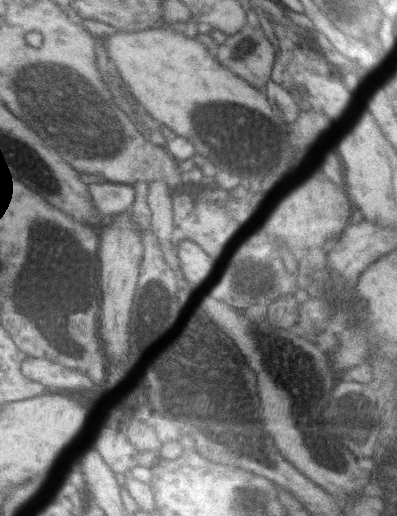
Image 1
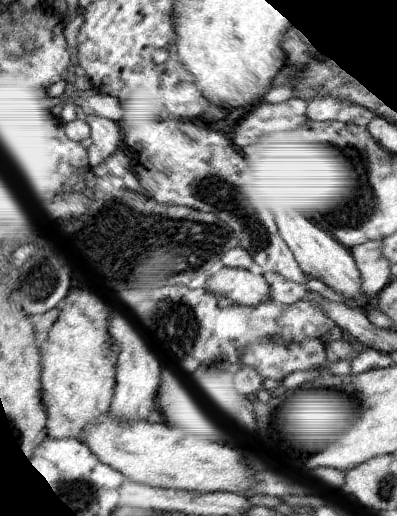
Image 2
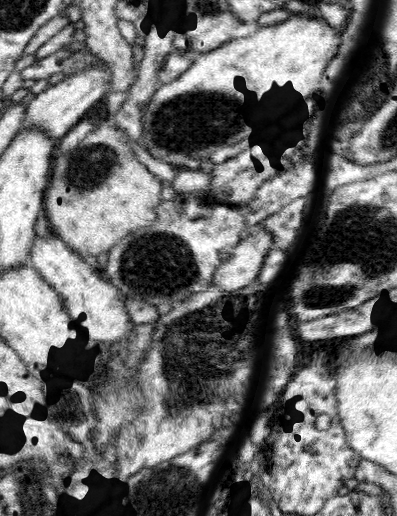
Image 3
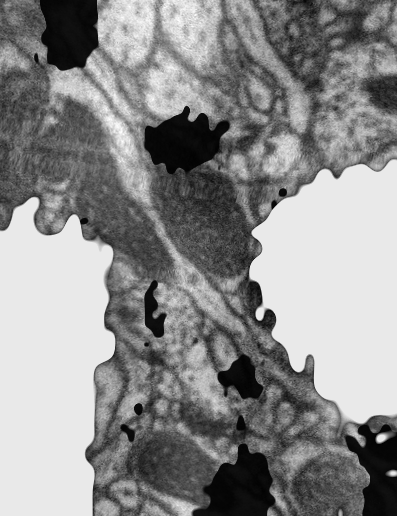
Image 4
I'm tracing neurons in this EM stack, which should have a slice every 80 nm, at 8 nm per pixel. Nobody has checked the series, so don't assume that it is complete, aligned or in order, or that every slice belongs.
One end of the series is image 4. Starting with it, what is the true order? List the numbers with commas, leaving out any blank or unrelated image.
4, 1, 2, 3

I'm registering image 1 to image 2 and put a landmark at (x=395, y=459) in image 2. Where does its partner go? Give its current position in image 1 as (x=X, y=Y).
(x=226, y=52)

